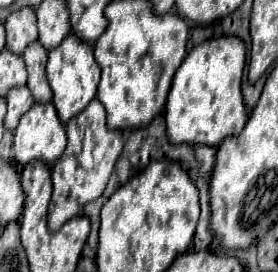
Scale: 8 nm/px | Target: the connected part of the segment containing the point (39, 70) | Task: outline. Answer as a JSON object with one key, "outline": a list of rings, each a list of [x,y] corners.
{"outline":[[[32,42],[24,54],[22,54],[26,68],[28,68],[28,88],[38,104],[48,104],[52,102],[52,90],[46,80],[46,60],[48,60],[48,50],[40,46],[40,42]]]}

